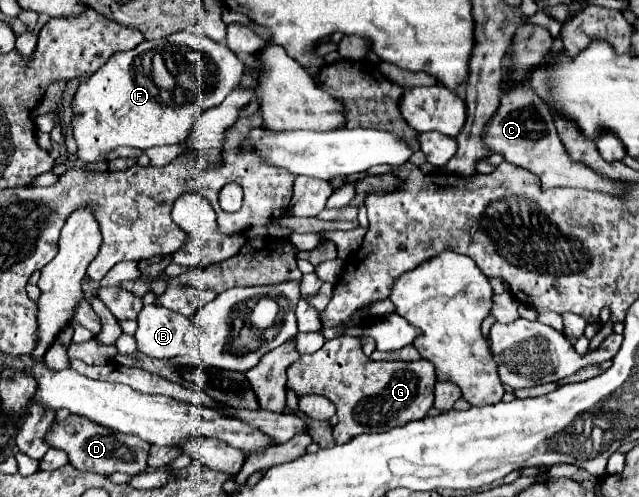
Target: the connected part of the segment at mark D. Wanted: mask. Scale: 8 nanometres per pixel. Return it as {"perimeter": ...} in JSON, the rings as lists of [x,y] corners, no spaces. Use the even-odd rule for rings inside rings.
{"perimeter":[[[68,416],[66,422],[54,422],[46,434],[46,442],[54,448],[62,448],[68,454],[70,464],[82,472],[96,472],[96,474],[124,472],[124,474],[134,476],[148,468],[146,464],[148,452],[150,452],[148,442],[132,434],[118,434],[110,428],[98,426],[80,416]]]}

